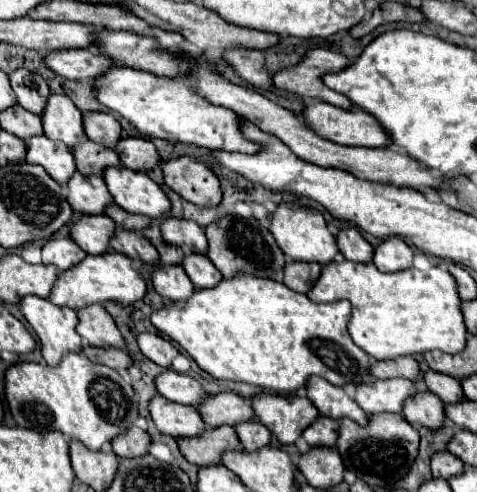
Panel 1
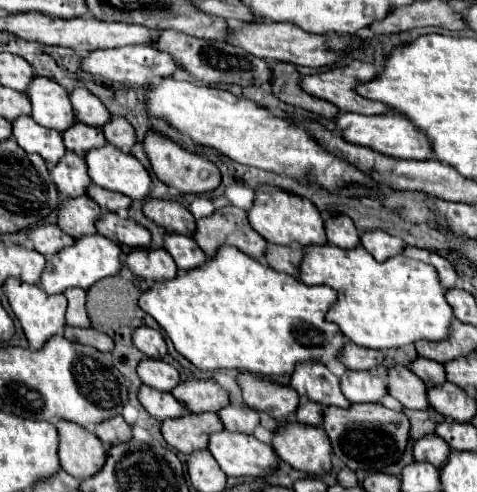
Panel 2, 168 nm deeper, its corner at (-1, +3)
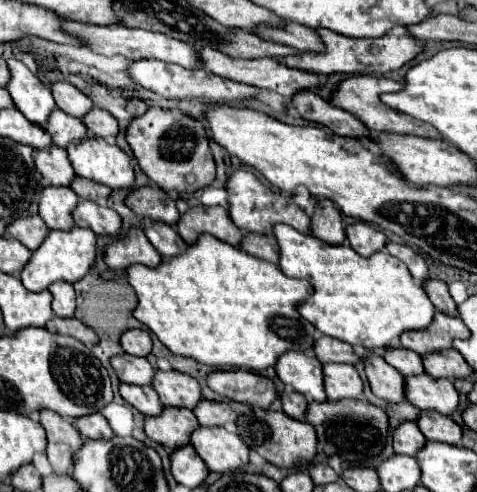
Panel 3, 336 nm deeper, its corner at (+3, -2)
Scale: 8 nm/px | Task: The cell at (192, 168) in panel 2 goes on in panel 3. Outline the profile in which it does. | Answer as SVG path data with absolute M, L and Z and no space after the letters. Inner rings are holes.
M150 108L144 116L134 118L128 126L126 140L142 172L164 192L196 192L210 186L216 178L214 158L208 148L208 134L198 120L184 116L180 110Z

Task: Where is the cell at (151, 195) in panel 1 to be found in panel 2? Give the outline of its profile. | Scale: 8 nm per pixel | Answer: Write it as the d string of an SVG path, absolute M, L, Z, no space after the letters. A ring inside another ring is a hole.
M104 145L90 149L84 159L88 165L88 175L96 185L112 191L116 189L136 201L148 197L152 185L150 175L132 153Z

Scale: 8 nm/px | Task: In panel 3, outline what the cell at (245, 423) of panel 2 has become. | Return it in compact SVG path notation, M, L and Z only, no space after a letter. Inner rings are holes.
M204 400L194 410L200 426L224 426L228 422L236 422L238 414L226 402Z

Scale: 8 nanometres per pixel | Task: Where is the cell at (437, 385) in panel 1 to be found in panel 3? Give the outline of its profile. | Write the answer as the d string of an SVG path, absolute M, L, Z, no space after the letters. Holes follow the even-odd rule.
M396 346L396 348L388 348L384 354L384 360L394 366L402 376L418 376L424 374L424 364L422 358L418 354L410 354L408 350Z

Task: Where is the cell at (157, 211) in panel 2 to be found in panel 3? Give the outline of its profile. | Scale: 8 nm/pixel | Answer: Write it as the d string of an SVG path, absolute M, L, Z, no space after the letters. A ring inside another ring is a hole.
M150 186L132 190L132 194L126 198L126 206L144 218L148 216L148 220L154 222L176 226L176 222L180 220L180 212L176 210L174 200L166 192Z

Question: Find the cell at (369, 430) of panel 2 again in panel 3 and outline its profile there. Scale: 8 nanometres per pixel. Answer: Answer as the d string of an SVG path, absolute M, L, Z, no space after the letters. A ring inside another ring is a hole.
M366 400L348 402L312 402L306 414L306 422L316 428L318 442L326 456L340 456L344 464L360 466L370 458L382 454L388 440L388 416L382 408Z

